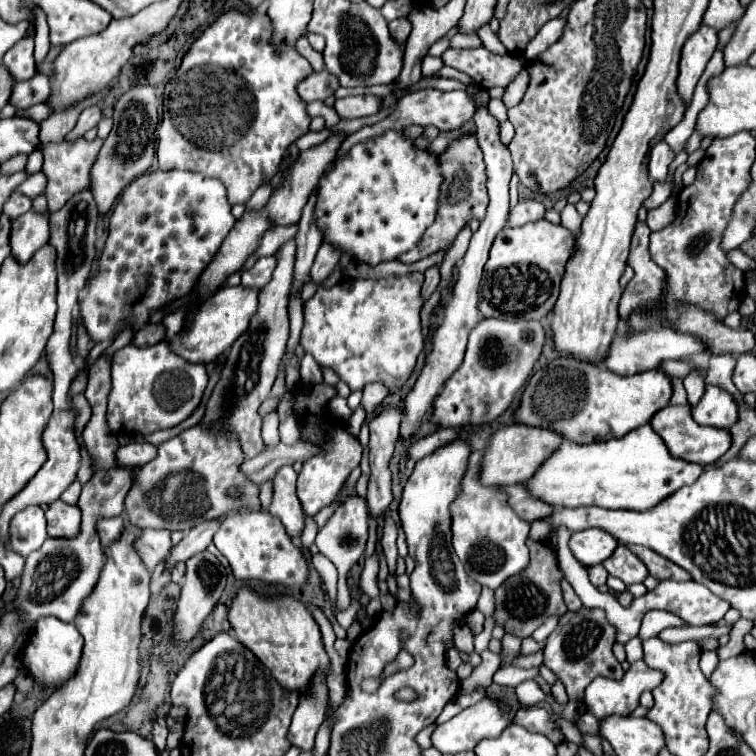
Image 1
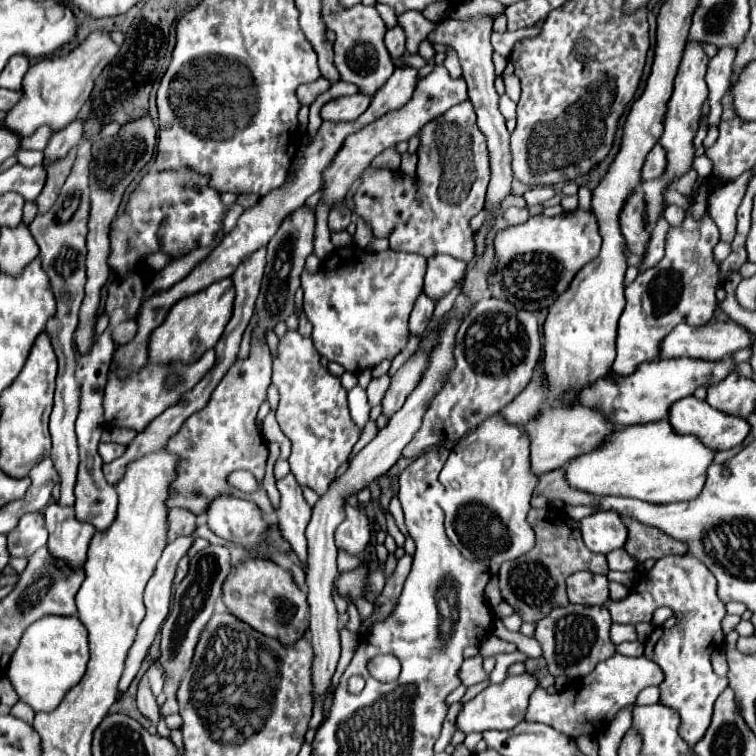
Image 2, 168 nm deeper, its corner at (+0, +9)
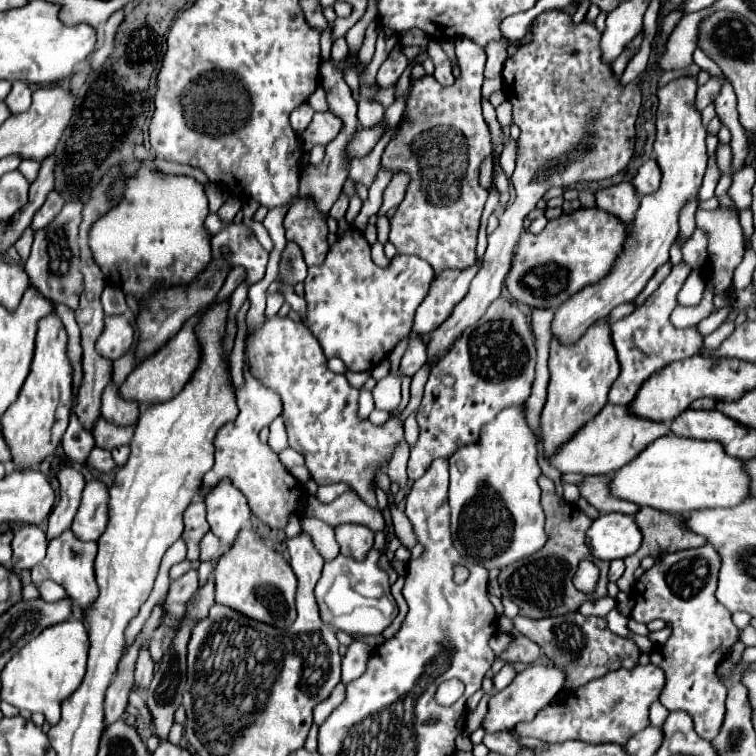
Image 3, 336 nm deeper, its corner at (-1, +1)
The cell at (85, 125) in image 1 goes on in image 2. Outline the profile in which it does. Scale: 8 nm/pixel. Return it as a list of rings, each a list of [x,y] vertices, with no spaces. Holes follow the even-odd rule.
[[[76,119],[70,125],[66,125],[66,129],[60,129],[58,133],[54,133],[48,147],[44,149],[44,165],[64,157],[74,145],[80,143],[82,135],[84,135],[84,121],[82,119]]]

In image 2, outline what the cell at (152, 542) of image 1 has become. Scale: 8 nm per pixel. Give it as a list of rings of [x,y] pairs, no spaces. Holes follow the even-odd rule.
[[[170,509],[166,541],[174,541],[180,535],[192,535],[196,529],[196,515],[186,509]]]

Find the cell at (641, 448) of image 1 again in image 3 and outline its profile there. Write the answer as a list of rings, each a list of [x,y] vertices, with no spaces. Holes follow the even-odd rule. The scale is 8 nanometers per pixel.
[[[671,433],[653,441],[639,457],[619,469],[611,479],[611,493],[641,507],[687,515],[699,509],[735,507],[749,497],[749,485],[745,463],[729,457],[719,441],[681,439]]]

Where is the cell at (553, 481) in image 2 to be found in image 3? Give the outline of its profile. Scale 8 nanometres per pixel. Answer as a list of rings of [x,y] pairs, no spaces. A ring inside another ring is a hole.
[[[593,475],[587,477],[579,489],[581,489],[581,497],[587,499],[593,507],[597,507],[601,513],[627,513],[633,515],[635,511],[639,511],[639,507],[631,501],[623,501],[615,495],[611,495],[609,491],[609,483],[611,483],[611,475]]]

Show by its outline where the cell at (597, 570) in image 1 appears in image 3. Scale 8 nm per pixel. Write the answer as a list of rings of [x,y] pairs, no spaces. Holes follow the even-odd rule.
[[[603,597],[599,601],[587,601],[587,603],[583,603],[579,607],[579,613],[583,613],[583,615],[595,615],[595,617],[605,617],[615,605],[617,605],[615,599]]]

